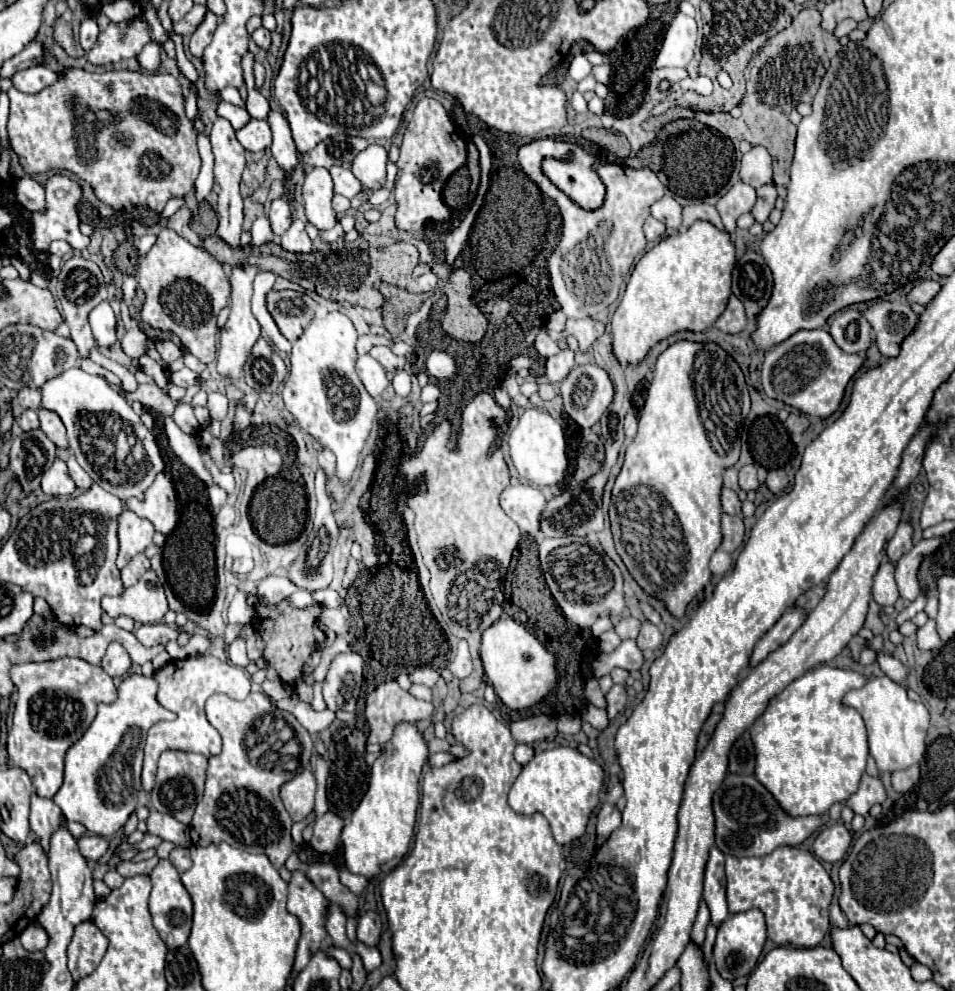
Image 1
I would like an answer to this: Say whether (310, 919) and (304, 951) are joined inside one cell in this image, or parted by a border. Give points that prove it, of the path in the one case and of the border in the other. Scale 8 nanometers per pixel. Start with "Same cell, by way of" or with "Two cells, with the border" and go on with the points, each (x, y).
Same cell, by way of (304, 935)

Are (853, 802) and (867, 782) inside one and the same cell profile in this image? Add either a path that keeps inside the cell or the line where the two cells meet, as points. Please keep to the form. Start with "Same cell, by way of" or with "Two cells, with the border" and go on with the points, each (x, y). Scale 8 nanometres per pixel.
Same cell, by way of (863, 791)

